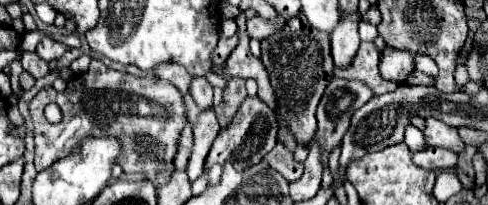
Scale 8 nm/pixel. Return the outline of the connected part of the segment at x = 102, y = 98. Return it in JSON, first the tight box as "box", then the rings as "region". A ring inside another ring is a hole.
{"box":[30,59,186,187],"region":[[[92,59],[90,69],[80,75],[72,75],[64,91],[56,91],[54,87],[40,89],[30,101],[30,117],[34,123],[36,171],[48,169],[54,161],[66,157],[82,137],[114,135],[124,147],[122,157],[118,157],[118,165],[124,173],[144,173],[146,179],[160,187],[168,183],[174,173],[176,141],[186,123],[186,107],[182,107],[182,95],[172,83],[152,75],[134,77]],[[48,103],[56,103],[60,107],[62,123],[54,125],[44,117],[44,107]]]}

